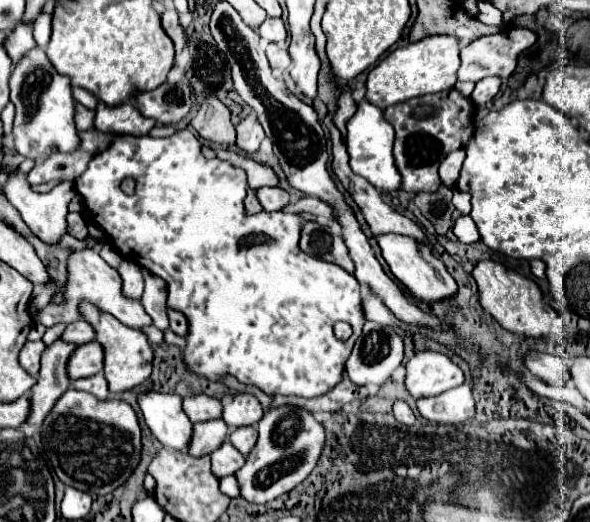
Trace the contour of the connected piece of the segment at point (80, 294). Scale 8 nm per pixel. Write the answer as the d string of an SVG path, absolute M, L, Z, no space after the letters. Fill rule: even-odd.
M74 250L68 256L68 278L64 284L64 300L60 304L50 302L46 308L42 308L38 312L38 322L44 326L54 326L58 322L70 324L76 320L82 320L82 312L78 310L80 302L90 302L94 306L98 306L98 310L112 314L116 320L120 320L122 324L130 326L130 328L142 328L142 326L150 326L150 316L144 312L142 304L130 298L122 296L122 280L120 274L116 272L116 268L108 266L100 256L98 250Z

